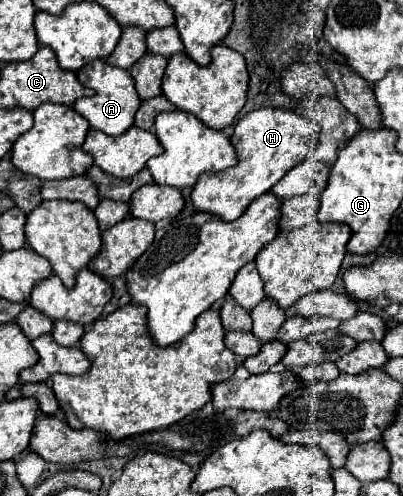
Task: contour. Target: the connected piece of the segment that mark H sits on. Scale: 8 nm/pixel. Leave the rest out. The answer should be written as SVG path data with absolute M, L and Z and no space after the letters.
M262 107L244 115L236 123L234 135L230 137L234 149L238 151L238 165L220 173L200 175L196 187L192 189L194 207L198 211L218 215L224 221L238 219L256 197L270 191L292 167L306 159L310 143L316 143L318 137L318 123L308 121L290 109Z

